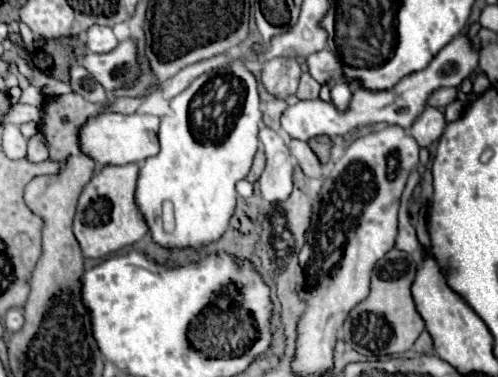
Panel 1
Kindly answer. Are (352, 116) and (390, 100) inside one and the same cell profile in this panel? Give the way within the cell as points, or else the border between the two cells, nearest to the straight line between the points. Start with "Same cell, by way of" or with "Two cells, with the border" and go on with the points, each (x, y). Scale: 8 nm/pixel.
Same cell, by way of (368, 108)

